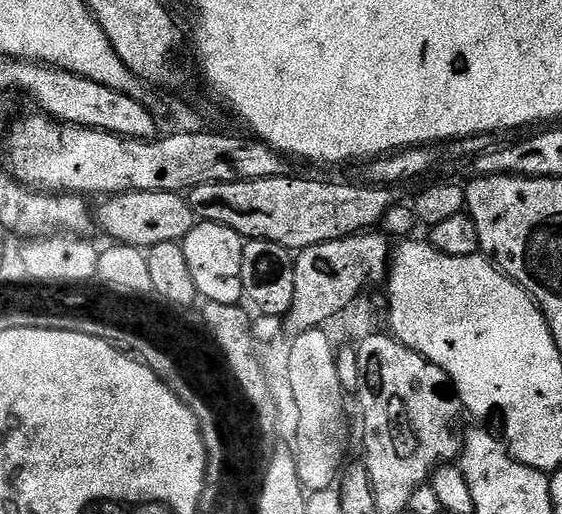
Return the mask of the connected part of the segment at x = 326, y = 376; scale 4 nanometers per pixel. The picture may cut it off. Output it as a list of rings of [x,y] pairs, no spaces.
[[[323,328],[309,329],[292,340],[291,384],[299,408],[300,424],[294,444],[299,481],[307,492],[319,493],[335,486],[348,441],[344,400],[346,394],[338,379],[336,349]]]

